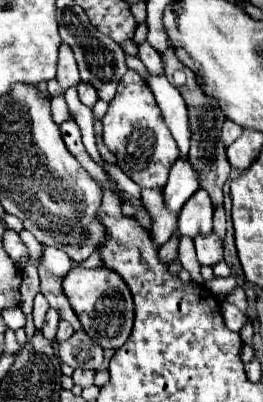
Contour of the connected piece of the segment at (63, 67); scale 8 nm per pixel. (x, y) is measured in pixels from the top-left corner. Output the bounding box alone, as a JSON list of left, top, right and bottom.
[56,45,80,87]

